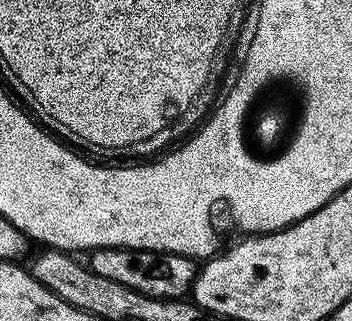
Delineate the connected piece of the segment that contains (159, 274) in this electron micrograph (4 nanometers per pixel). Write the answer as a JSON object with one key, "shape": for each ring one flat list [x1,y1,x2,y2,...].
{"shape":[[109,248,94,251,90,258,89,268,97,276,105,280,114,280,124,288,133,288,133,292,141,292,141,296,149,296,157,300,186,299,194,291,195,281,199,278,201,269,196,259,148,250]]}

